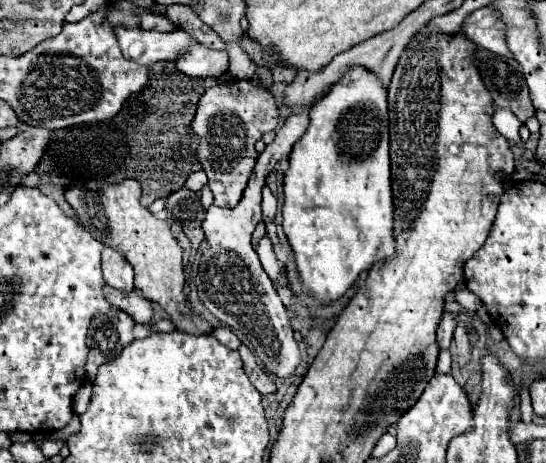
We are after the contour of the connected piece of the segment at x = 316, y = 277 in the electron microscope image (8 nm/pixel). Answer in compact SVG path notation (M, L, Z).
M354 66L352 70L348 70L348 74L344 74L344 78L340 78L340 82L332 84L330 90L324 94L324 98L320 98L318 102L312 104L310 108L310 124L308 124L308 132L304 132L304 136L300 138L300 142L296 142L296 146L292 146L290 152L290 166L284 172L284 232L288 236L288 242L294 250L296 256L296 264L298 264L298 272L302 278L302 284L306 286L306 290L318 300L318 302L332 302L338 300L358 278L358 274L362 270L368 270L374 262L386 260L388 256L394 254L394 236L392 236L392 222L394 222L394 200L392 200L392 188L390 188L390 154L388 154L388 106L386 106L386 88L380 82L380 78L376 78L376 74L372 74L370 70L364 70L362 66Z

